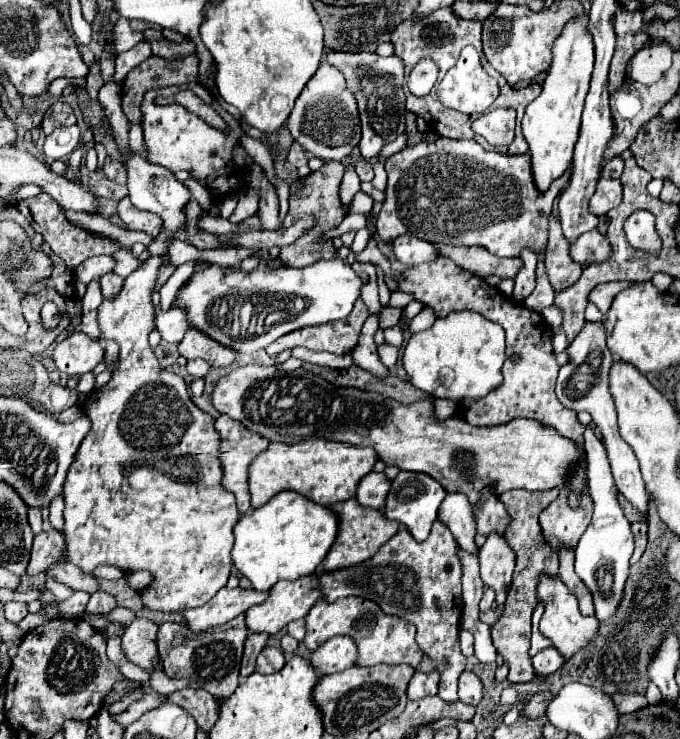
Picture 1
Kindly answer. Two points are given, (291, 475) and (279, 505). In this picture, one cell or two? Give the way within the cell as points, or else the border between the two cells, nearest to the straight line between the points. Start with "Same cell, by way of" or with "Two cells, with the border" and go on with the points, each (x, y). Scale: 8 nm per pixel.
Two cells, with the border (252, 508), (262, 507), (277, 493), (286, 490), (297, 491), (297, 493), (301, 493), (302, 496), (308, 497), (319, 505), (330, 506)

